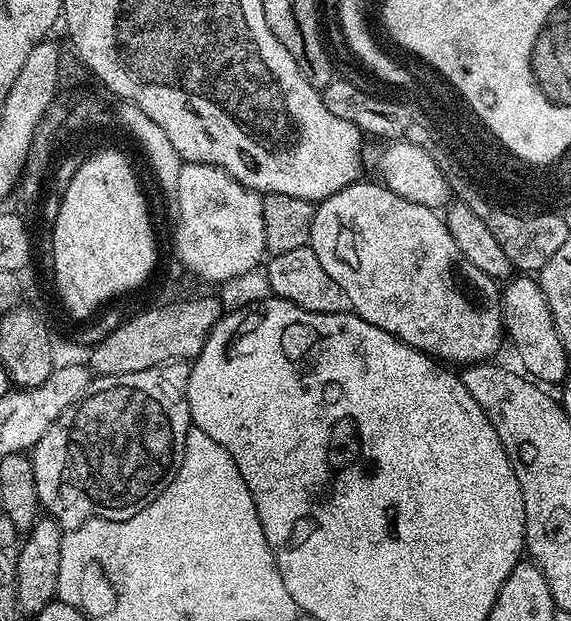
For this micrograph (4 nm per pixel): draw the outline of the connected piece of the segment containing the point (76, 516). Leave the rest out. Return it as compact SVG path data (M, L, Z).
M173 361L142 373L102 375L93 378L88 392L42 433L30 452L34 485L38 485L41 508L55 519L63 532L78 529L91 519L125 523L134 513L146 509L174 481L182 465L184 446L192 422L188 412L187 362Z

